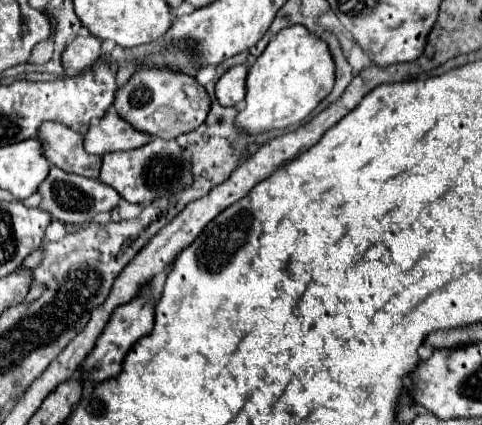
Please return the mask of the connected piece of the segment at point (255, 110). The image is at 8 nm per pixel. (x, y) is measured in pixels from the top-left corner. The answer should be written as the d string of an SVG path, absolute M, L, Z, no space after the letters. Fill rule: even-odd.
M290 25L276 33L276 37L268 43L264 53L258 57L258 61L250 67L246 79L246 105L238 113L236 125L248 133L264 133L270 129L284 129L288 125L296 125L316 109L316 105L330 93L332 87L334 87L334 59L330 57L326 41L310 33L304 25Z

